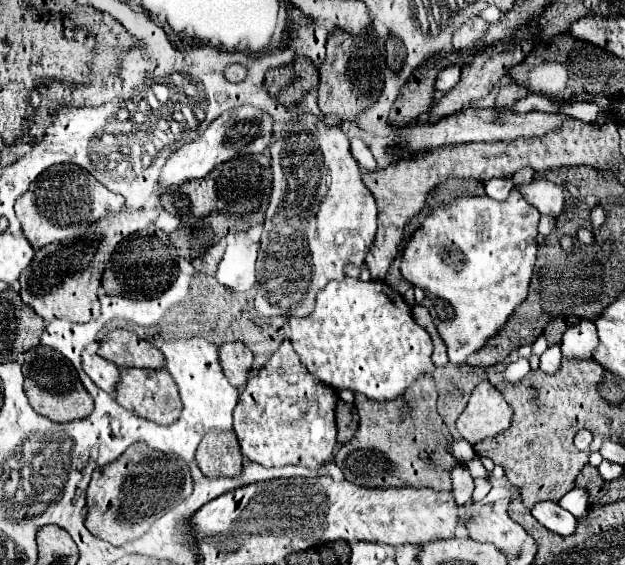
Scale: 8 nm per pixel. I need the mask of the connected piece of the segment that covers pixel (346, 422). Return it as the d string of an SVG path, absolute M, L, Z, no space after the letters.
M341 402L337 404L337 440L341 444L349 442L355 432L359 428L359 416L357 416L357 410L353 404L347 404L347 402Z

